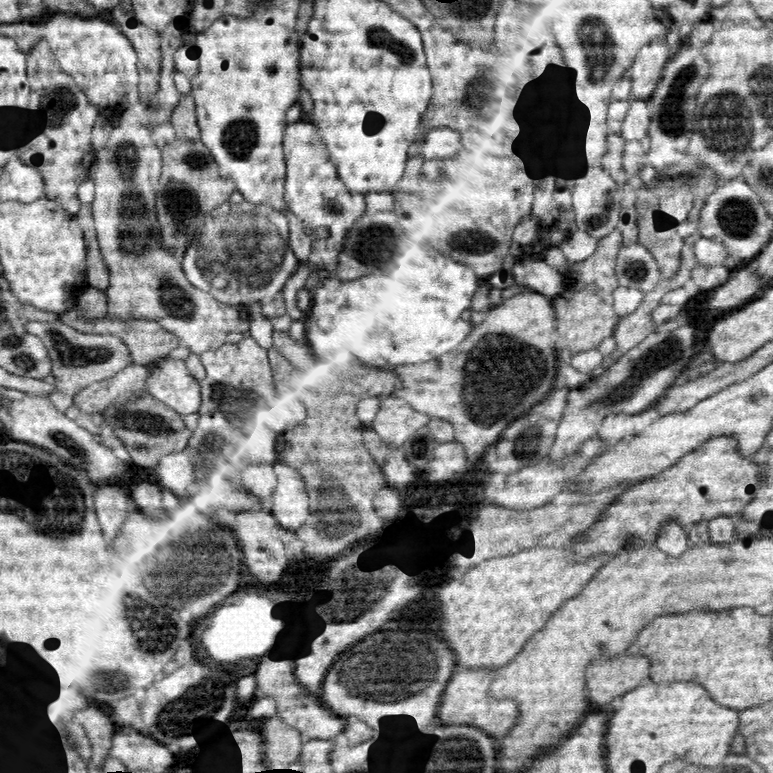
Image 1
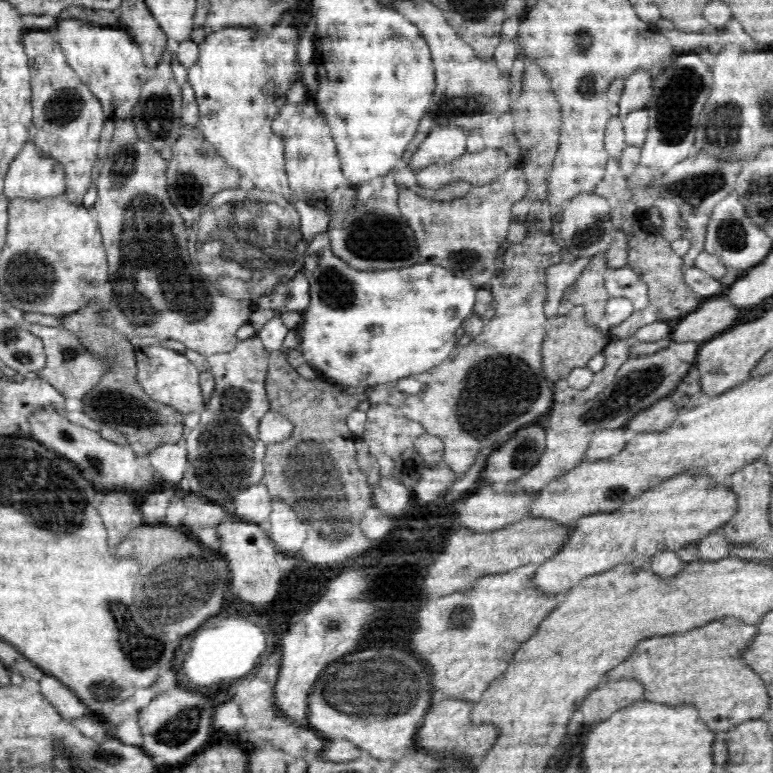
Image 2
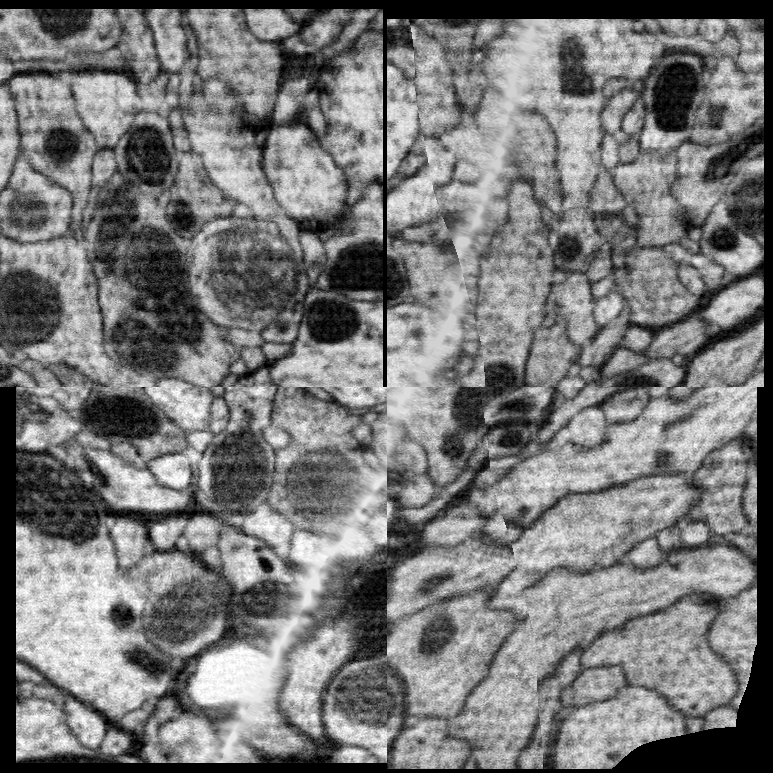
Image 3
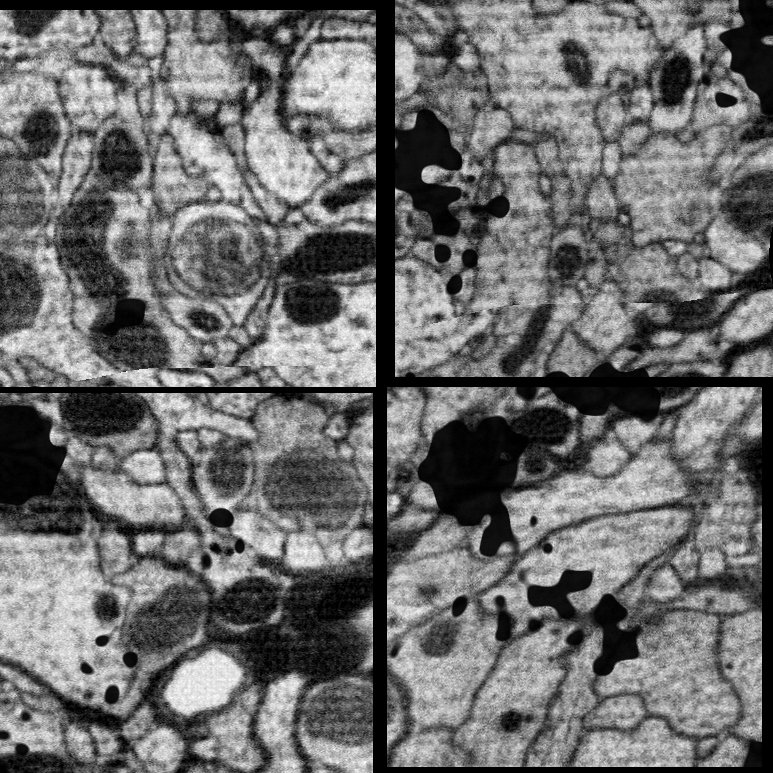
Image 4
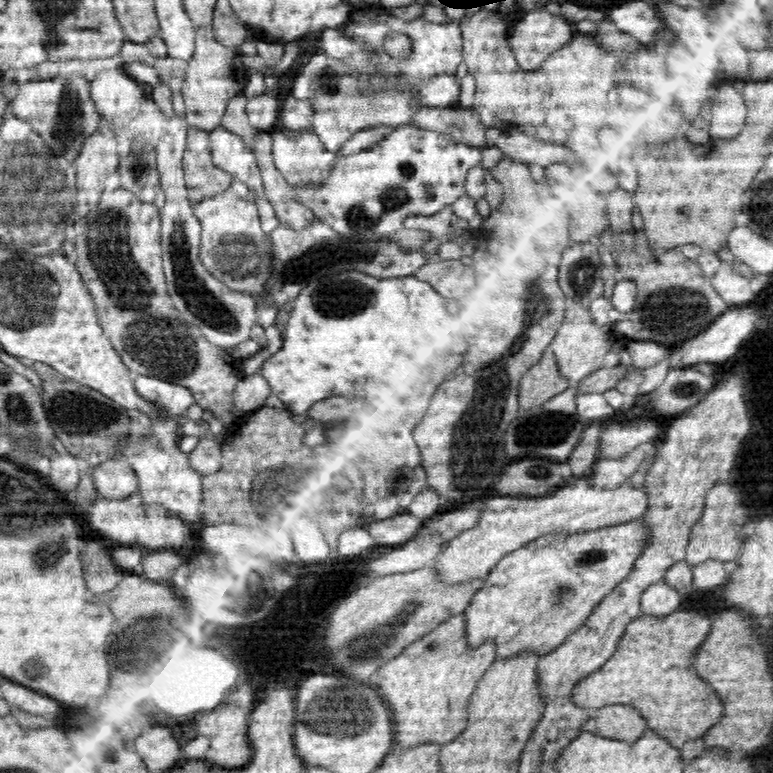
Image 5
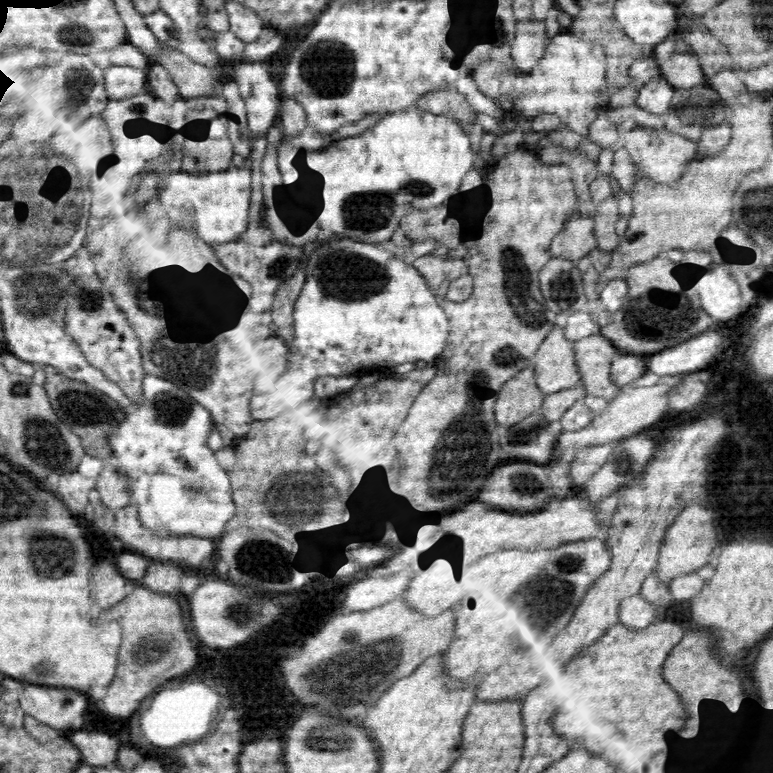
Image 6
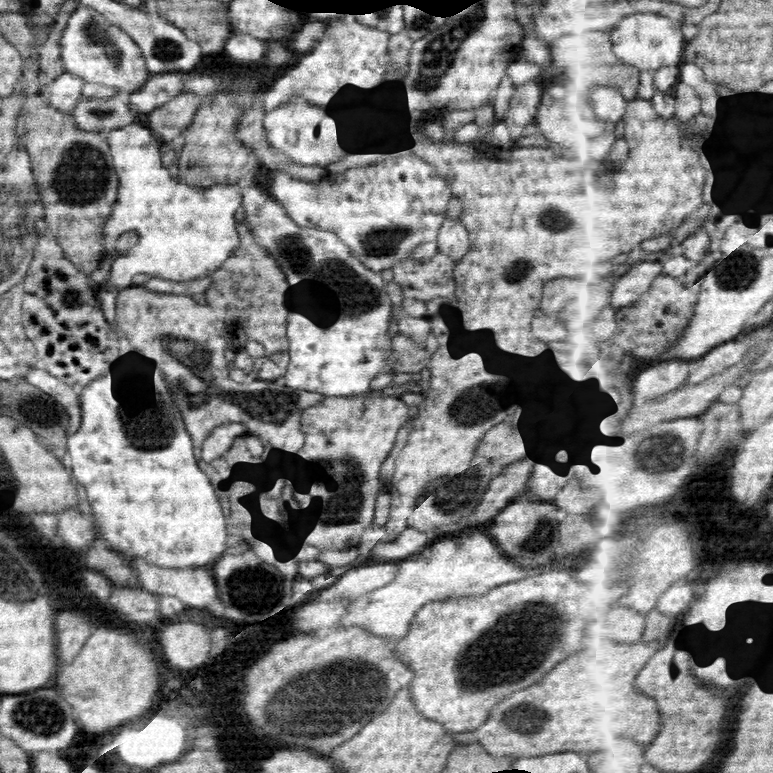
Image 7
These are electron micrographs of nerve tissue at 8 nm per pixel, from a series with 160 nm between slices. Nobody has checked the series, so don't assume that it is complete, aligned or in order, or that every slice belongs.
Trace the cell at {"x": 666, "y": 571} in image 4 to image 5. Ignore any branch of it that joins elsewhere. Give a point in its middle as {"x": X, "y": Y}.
{"x": 659, "y": 599}

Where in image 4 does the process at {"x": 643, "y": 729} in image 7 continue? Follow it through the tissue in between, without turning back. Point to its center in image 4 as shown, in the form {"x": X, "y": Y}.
{"x": 675, "y": 667}

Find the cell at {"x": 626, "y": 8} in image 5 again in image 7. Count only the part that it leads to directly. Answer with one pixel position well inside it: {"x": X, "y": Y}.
{"x": 646, "y": 41}

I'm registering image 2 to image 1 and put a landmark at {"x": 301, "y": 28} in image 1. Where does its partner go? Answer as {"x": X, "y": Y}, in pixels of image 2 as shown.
{"x": 307, "y": 19}

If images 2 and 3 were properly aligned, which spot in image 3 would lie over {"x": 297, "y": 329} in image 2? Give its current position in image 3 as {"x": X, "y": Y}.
{"x": 293, "y": 357}

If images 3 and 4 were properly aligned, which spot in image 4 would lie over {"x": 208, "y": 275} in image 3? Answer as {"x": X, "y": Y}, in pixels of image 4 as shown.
{"x": 183, "y": 258}

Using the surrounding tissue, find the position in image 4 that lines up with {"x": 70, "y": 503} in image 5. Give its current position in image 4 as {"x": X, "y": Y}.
{"x": 81, "y": 499}

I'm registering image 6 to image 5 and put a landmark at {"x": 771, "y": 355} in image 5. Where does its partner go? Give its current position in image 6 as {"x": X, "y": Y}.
{"x": 757, "y": 355}

